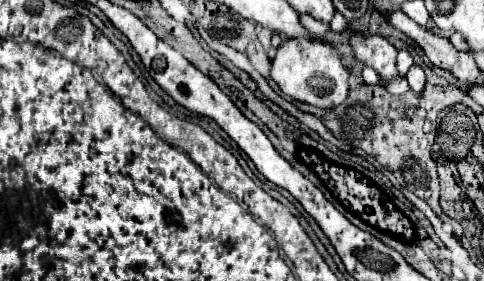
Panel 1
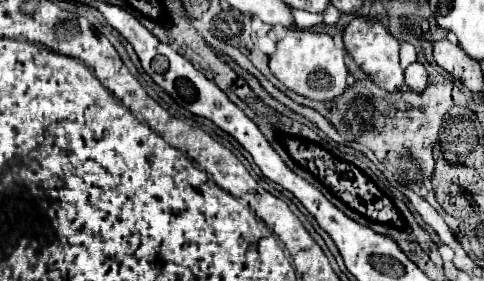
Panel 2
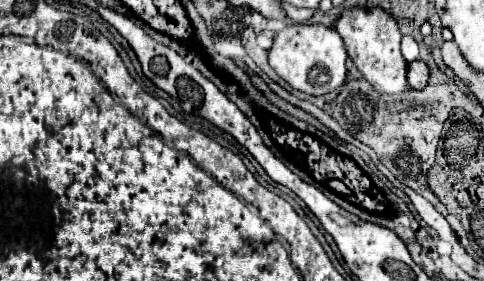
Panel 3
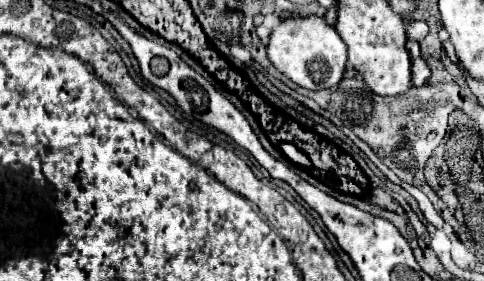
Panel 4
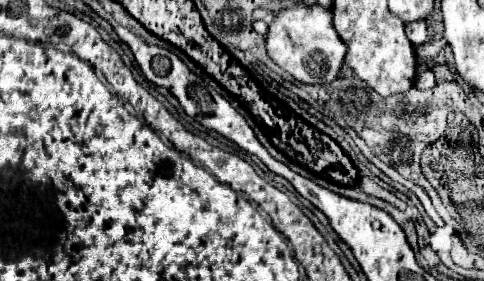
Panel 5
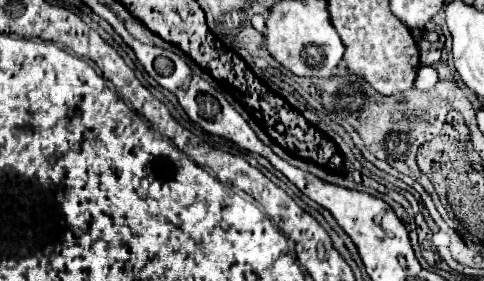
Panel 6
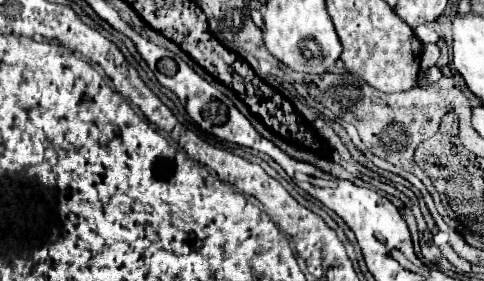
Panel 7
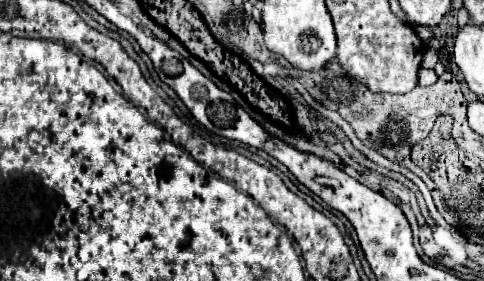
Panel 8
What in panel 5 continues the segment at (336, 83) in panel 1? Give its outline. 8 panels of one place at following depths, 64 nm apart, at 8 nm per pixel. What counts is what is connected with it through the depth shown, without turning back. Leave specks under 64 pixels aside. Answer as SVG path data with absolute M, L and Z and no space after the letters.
M298 2L274 14L274 20L266 34L266 50L268 56L298 82L318 86L330 84L338 76L346 54L346 46L332 26L330 8L318 2Z

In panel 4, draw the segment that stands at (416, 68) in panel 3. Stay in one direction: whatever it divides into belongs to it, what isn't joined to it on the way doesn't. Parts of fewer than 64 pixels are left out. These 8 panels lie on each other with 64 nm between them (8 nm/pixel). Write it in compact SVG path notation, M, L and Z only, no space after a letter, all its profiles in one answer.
M414 58L412 60L412 84L414 86L424 86L424 82L430 78L430 68L424 62L424 58Z

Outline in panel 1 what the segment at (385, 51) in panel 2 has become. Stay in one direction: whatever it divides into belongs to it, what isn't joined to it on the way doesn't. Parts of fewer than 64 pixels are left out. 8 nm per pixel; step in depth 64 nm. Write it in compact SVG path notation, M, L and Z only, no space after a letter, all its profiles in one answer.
M354 32L350 36L350 46L356 60L362 62L364 66L374 68L384 82L398 78L398 68L396 68L398 48L388 38L380 34L362 36L360 32Z

